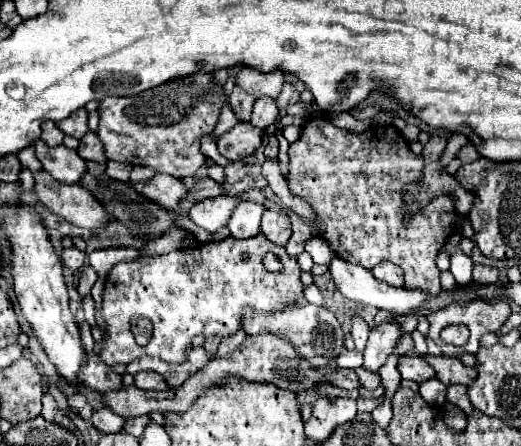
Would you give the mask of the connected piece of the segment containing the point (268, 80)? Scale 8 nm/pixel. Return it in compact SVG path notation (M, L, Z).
M240 69L236 75L236 85L250 93L254 99L272 97L276 99L284 85L284 73L254 73L254 69Z

